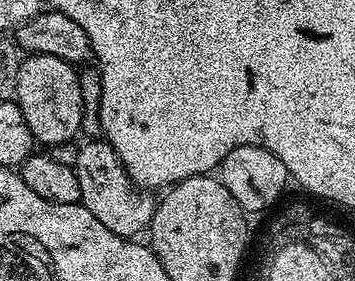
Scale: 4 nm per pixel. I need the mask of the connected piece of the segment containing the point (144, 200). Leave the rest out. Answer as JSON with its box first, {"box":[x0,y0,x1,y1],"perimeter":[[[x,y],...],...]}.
{"box":[74,140,156,239],"perimeter":[[[103,140],[85,141],[80,146],[74,169],[78,176],[80,202],[87,210],[94,212],[95,218],[102,220],[110,232],[135,239],[139,230],[147,231],[151,227],[152,213],[156,211],[153,195],[134,185],[110,143]]]}

